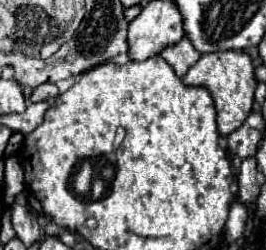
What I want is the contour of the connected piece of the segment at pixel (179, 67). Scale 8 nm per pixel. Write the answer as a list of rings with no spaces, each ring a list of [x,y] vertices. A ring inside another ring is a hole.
[[[183,37],[177,45],[167,47],[161,53],[161,57],[173,67],[173,71],[175,71],[177,77],[183,77],[185,71],[189,71],[189,67],[193,63],[197,63],[197,59],[201,57],[201,53],[191,45],[191,41],[187,37]]]

